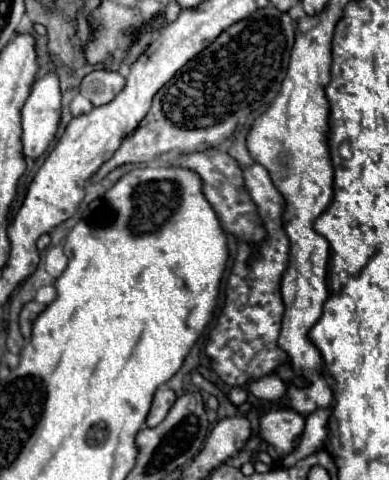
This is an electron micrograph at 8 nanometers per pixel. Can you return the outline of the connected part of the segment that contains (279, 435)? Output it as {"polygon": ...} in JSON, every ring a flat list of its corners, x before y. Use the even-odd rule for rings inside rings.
{"polygon":[[292,408,266,410,260,418,260,434,284,458,290,454,290,446,302,436,304,422,306,418]]}

